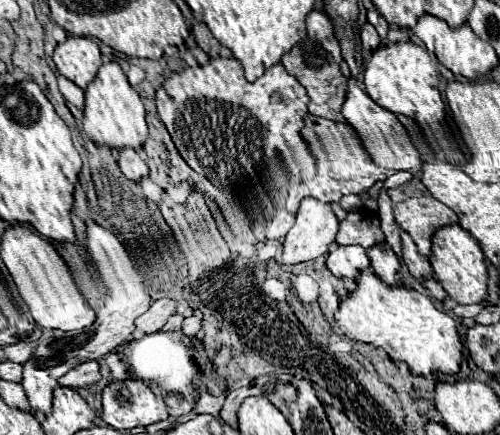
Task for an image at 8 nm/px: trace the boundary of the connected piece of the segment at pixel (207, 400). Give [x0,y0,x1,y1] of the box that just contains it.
[194,393,224,417]

